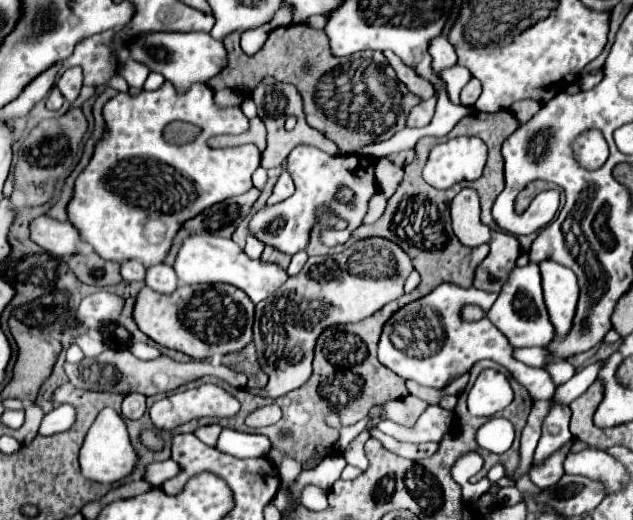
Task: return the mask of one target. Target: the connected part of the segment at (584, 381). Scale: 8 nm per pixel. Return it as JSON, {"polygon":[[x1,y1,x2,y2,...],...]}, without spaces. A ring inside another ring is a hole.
{"polygon":[[604,360,594,362,594,364,586,366,586,368,582,368,582,370,580,370,572,380,568,380,564,386,558,386,558,388,556,388,556,394,554,394,556,402,560,402,560,404,570,404,570,402,576,400,578,396,582,396,582,394,588,390,588,386,596,380,598,370,602,368,602,364,604,364]]}

